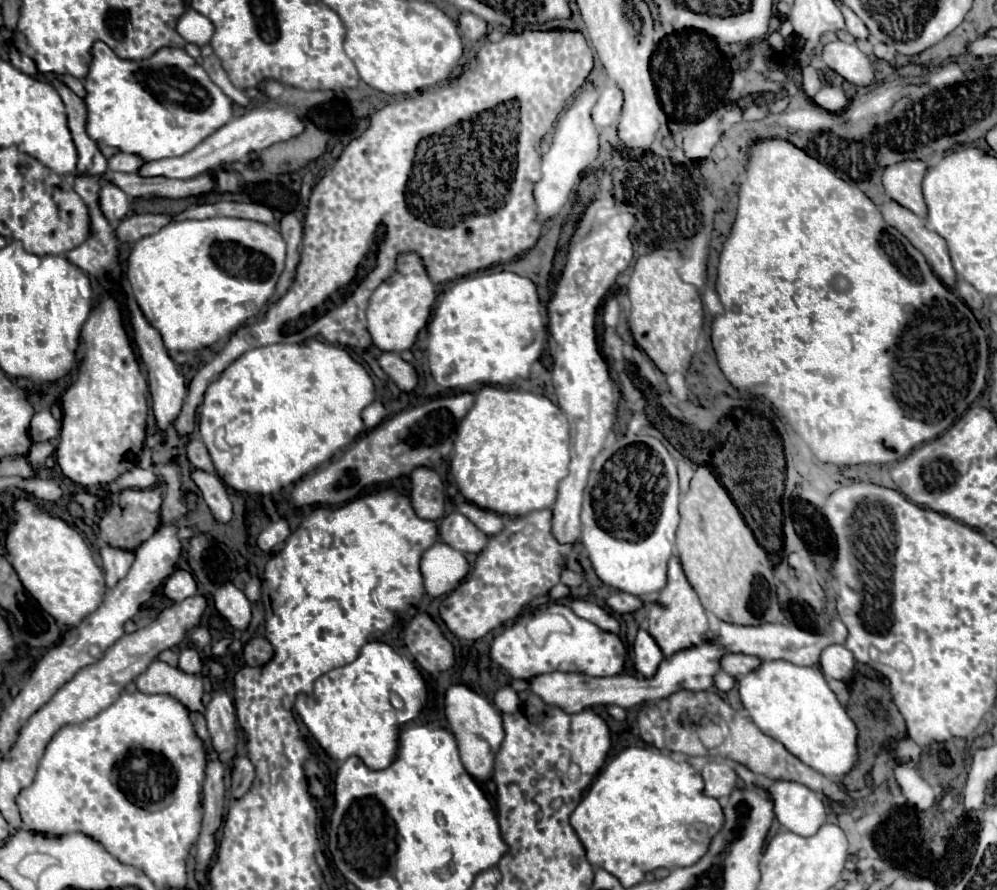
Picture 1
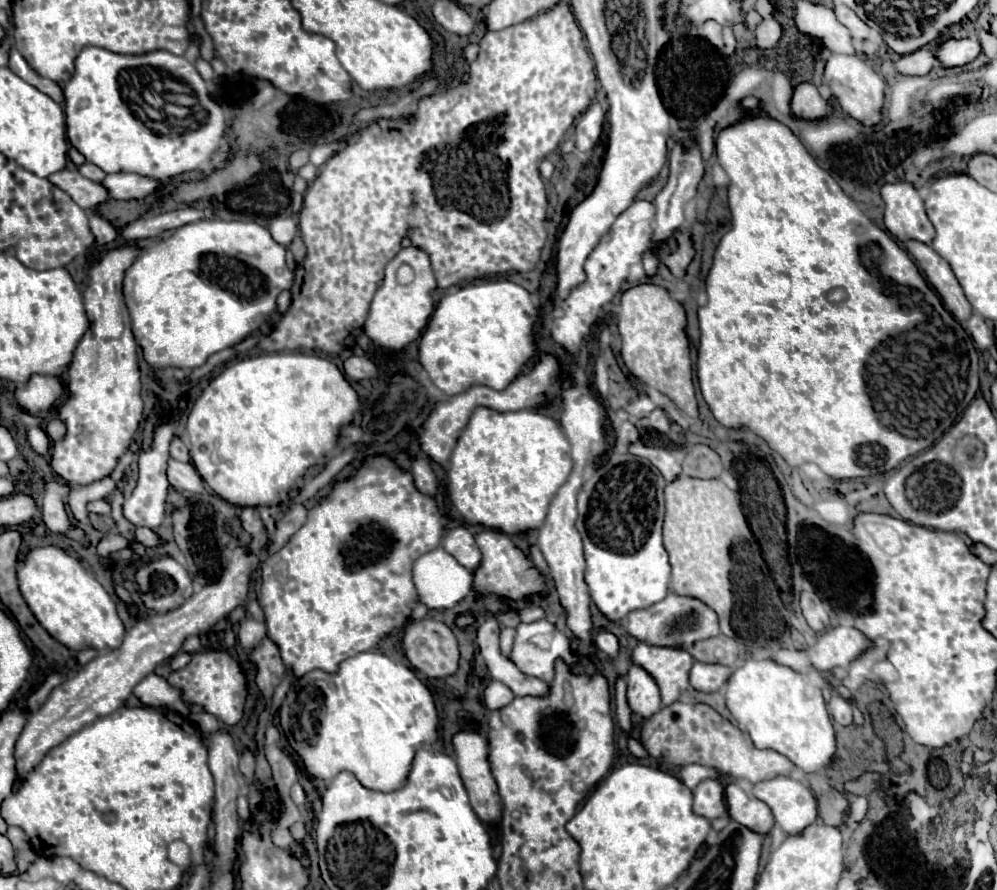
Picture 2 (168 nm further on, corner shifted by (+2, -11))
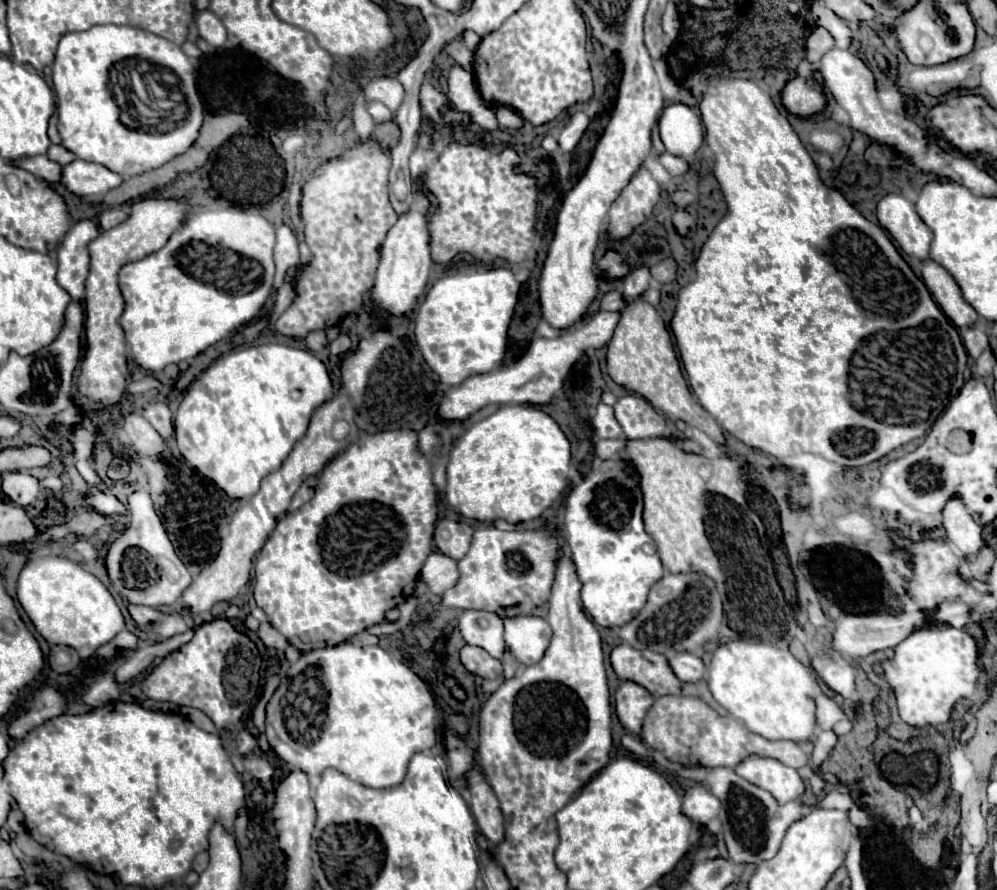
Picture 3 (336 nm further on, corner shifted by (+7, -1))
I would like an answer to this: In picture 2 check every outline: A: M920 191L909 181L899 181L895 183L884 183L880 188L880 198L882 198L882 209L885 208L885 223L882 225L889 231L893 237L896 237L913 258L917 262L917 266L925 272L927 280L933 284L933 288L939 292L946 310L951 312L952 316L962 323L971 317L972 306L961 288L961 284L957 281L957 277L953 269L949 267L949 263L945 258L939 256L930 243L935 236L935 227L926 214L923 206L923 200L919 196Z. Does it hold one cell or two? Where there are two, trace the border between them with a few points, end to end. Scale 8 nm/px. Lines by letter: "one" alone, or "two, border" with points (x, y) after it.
A: two, border (901, 242), (914, 238), (929, 244)

